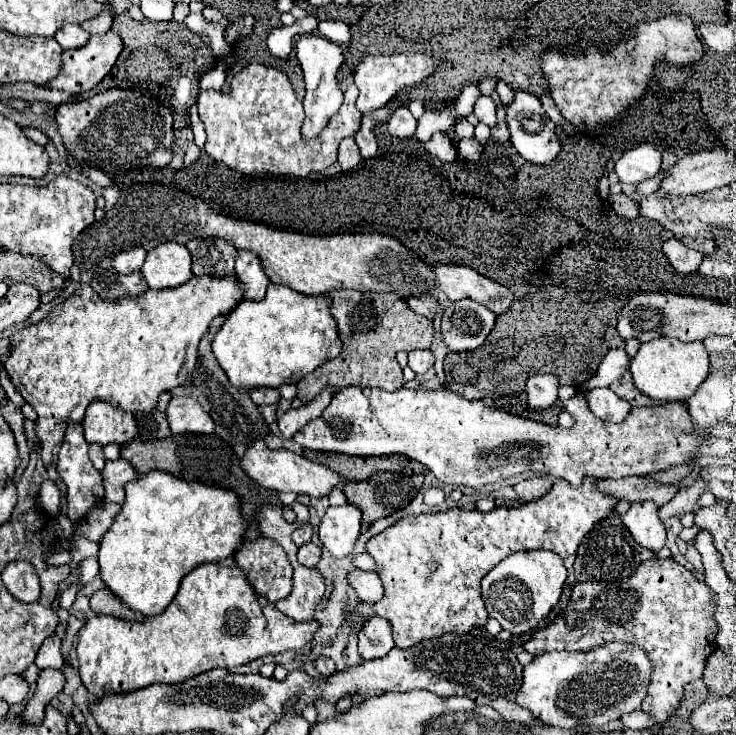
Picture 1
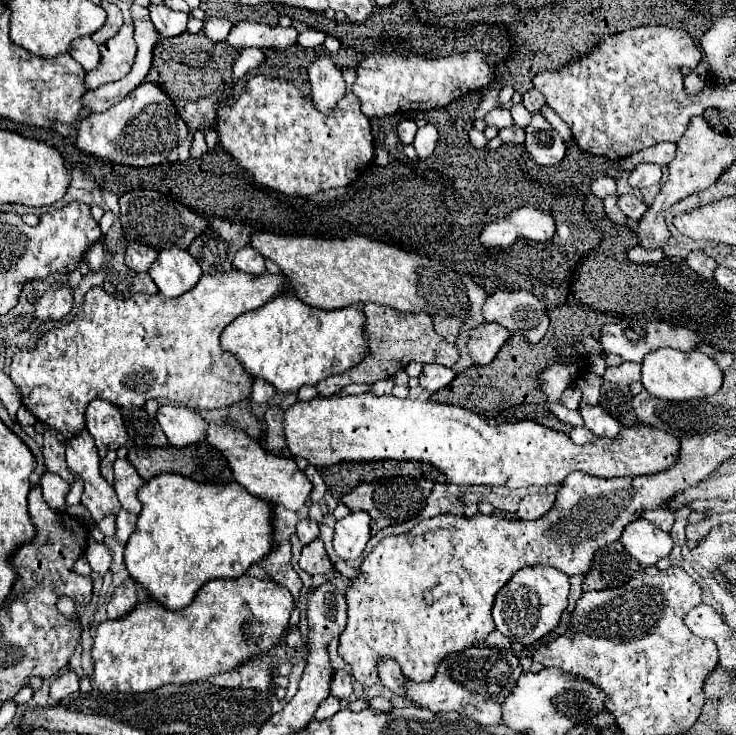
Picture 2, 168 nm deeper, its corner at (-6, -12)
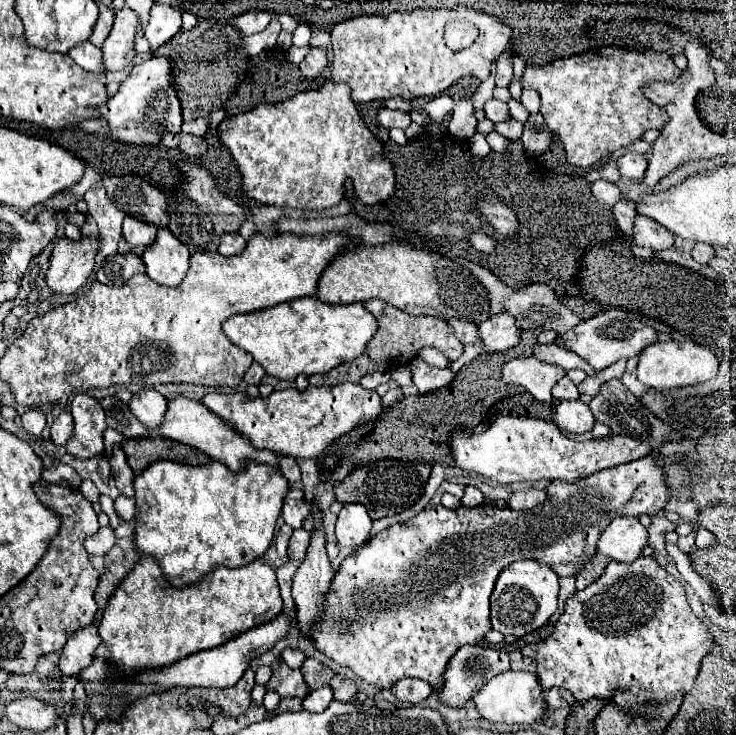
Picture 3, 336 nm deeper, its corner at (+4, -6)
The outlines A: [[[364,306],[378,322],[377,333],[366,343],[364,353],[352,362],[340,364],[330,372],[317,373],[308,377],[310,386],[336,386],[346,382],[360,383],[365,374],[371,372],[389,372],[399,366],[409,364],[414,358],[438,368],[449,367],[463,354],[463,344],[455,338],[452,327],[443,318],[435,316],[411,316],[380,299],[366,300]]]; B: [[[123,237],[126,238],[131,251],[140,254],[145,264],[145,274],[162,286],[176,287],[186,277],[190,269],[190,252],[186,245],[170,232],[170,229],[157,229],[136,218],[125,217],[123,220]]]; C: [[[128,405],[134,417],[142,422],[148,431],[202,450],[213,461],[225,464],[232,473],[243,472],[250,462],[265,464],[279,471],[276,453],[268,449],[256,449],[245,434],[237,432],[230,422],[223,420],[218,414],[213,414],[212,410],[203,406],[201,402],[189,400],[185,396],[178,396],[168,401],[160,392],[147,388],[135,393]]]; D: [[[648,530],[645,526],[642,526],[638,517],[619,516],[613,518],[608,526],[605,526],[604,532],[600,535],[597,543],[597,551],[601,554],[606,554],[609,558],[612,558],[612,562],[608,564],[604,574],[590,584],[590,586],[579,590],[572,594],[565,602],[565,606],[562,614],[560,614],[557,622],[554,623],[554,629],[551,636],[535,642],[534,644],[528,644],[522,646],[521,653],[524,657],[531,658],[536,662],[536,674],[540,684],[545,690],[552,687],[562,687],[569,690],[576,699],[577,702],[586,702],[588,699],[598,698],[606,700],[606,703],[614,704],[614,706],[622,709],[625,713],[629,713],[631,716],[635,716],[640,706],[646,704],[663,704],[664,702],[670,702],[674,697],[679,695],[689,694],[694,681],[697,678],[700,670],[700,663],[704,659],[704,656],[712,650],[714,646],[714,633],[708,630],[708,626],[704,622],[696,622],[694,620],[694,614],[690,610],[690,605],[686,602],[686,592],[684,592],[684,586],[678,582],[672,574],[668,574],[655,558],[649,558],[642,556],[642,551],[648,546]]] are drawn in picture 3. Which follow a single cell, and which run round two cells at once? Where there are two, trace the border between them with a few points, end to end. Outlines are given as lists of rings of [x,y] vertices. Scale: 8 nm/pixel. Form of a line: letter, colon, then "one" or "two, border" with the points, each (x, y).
A: two, border (417, 357), (417, 352), (420, 349), (430, 346), (438, 350), (449, 362)
B: two, border (157, 229), (153, 242), (140, 254)
C: two, border (168, 401), (163, 422), (157, 432)
D: two, border (641, 555), (629, 563), (613, 561)

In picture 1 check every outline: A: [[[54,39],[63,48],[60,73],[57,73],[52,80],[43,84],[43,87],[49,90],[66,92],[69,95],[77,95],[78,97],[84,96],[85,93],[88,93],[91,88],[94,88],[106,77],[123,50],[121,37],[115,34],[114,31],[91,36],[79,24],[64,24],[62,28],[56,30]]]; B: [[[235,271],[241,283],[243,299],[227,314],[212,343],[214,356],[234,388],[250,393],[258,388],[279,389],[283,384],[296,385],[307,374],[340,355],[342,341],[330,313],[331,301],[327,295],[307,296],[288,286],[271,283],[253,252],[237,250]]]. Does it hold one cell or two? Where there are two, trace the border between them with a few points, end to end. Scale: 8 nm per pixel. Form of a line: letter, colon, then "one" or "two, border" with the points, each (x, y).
A: two, border (91, 36), (80, 47), (63, 50)
B: two, border (270, 282), (266, 292), (258, 300), (243, 299)

